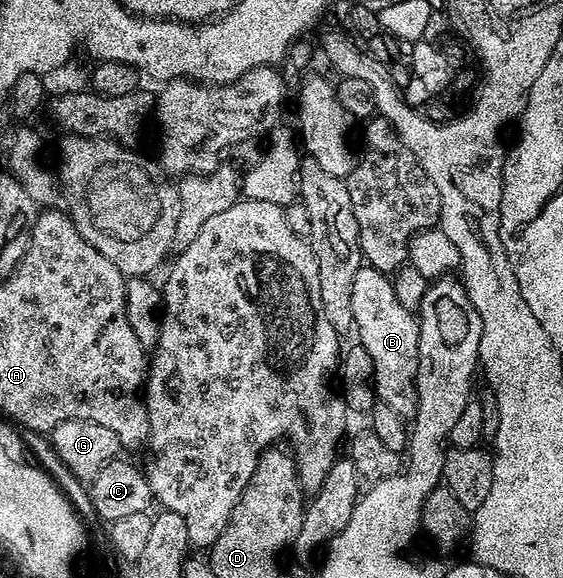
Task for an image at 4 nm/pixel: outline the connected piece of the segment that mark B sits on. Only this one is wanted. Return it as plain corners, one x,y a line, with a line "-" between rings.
364,264
353,279
354,332
359,332
358,344
369,351
375,372
375,396
389,403
397,415
414,418
417,407
417,367
419,366
419,323
416,314
397,299
392,278

